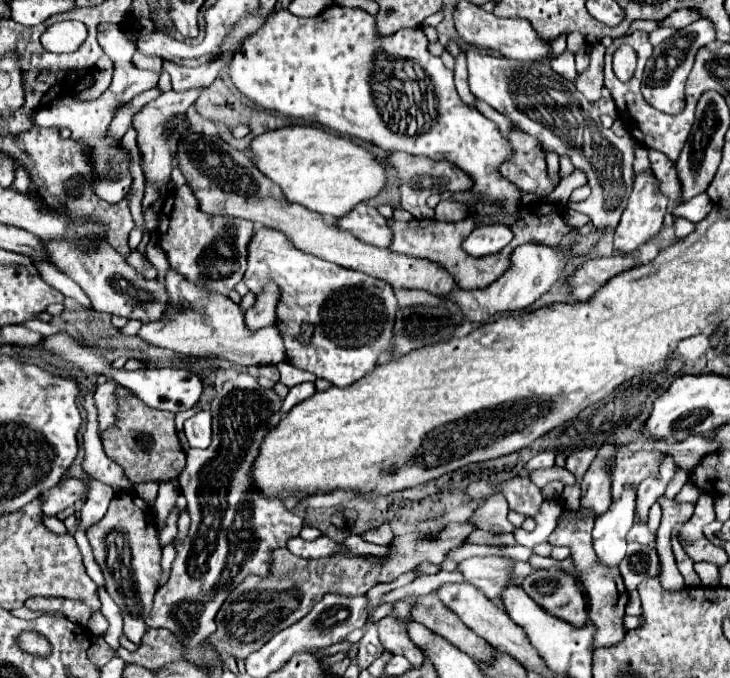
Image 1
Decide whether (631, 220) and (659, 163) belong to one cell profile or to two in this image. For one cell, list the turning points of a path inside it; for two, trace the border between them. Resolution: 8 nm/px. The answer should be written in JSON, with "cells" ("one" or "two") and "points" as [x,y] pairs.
{"cells":"two","points":[[651,172],[655,175],[655,178],[657,179],[658,187],[660,188],[661,194],[664,194],[668,198],[670,206]]}

